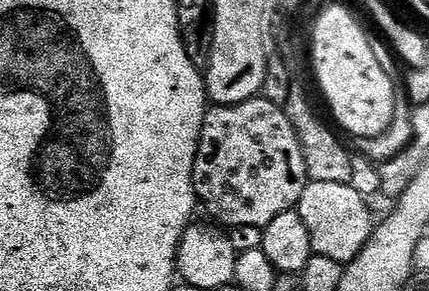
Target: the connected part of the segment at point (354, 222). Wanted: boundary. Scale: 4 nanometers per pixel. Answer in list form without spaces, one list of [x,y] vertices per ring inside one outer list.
[[[309,181],[302,192],[298,213],[302,216],[302,224],[306,224],[306,229],[310,232],[313,254],[330,256],[330,260],[345,264],[353,262],[368,243],[368,237],[374,229],[372,210],[368,204],[369,199],[360,195],[349,183],[326,184]]]

